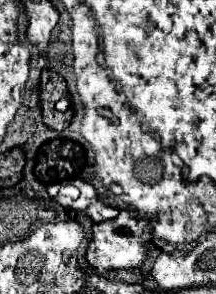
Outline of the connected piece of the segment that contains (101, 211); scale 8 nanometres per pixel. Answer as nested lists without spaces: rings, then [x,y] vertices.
[[[75,179],[75,187],[79,189],[79,197],[77,199],[71,199],[71,197],[65,197],[57,185],[49,185],[49,195],[61,203],[63,207],[67,209],[77,209],[77,211],[85,211],[95,223],[101,223],[101,221],[107,221],[107,219],[113,219],[119,215],[119,209],[117,207],[111,207],[107,203],[103,203],[95,191],[95,187],[89,183],[89,181],[83,181],[83,179]]]

